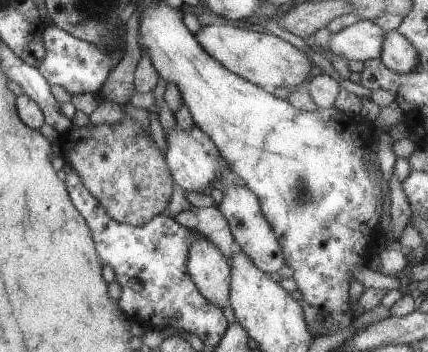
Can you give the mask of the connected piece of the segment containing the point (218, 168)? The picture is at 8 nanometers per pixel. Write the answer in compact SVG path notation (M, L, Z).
M176 125L167 136L167 151L165 162L173 176L173 181L187 191L200 192L210 196L212 182L223 174L228 162L220 154L212 139L194 125L188 132Z

